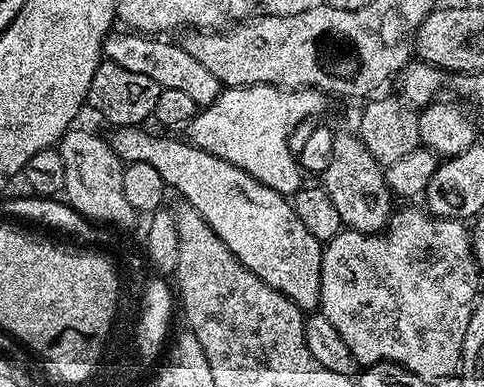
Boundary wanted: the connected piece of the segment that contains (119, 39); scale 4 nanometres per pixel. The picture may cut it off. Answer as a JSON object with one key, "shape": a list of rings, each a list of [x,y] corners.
{"shape":[[[111,33],[106,36],[102,46],[105,62],[120,65],[120,69],[128,69],[131,73],[152,77],[159,89],[180,89],[180,93],[192,97],[200,109],[212,106],[216,97],[222,94],[222,82],[212,77],[212,73],[208,73],[208,69],[204,69],[204,65],[200,65],[200,61],[196,61],[196,57],[192,57],[192,53],[188,53],[177,42],[165,43],[165,38],[141,33],[125,34]]]}

